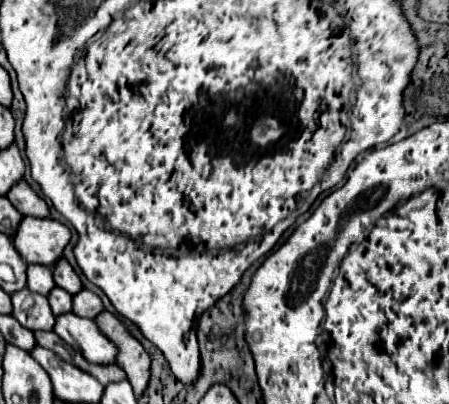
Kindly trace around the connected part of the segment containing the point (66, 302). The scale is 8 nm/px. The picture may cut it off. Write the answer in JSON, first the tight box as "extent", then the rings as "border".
{"extent":[48,286,72,316],"border":[[[58,286],[50,292],[48,302],[50,302],[50,306],[52,306],[54,316],[66,314],[66,312],[70,312],[70,310],[72,310],[72,296],[70,296],[66,290],[58,288]]]}

